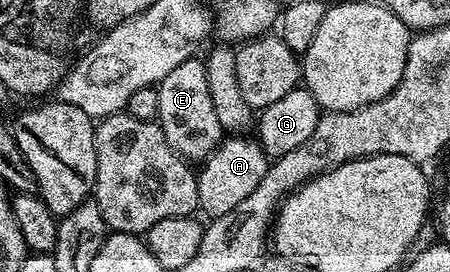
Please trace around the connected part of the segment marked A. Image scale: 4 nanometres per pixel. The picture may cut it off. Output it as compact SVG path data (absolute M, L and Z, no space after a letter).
M233 134L222 139L217 149L200 165L196 173L197 178L197 203L200 211L206 212L206 217L212 218L219 214L228 214L263 182L263 174L267 174L271 163L270 157L265 155L260 143L256 139L250 140L241 134Z

